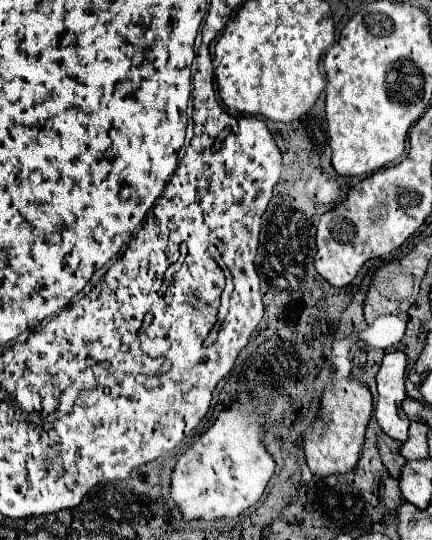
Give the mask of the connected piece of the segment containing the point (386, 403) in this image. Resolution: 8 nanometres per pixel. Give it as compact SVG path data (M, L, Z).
M391 351L383 357L381 369L377 373L379 397L375 405L375 417L383 433L401 443L405 441L411 423L407 417L399 417L399 407L407 397L405 371L407 371L407 357L403 351Z

